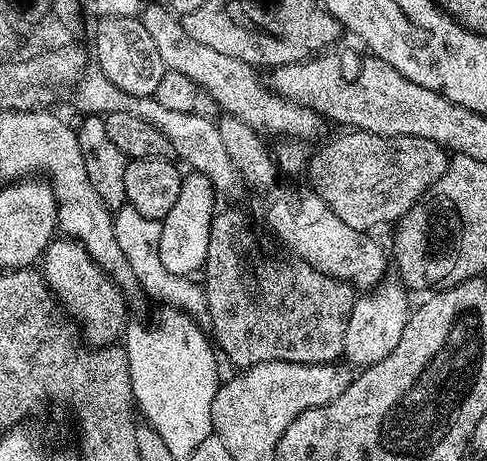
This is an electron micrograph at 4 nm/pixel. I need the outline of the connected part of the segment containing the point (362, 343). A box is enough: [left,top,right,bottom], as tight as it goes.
[343,279,411,370]

